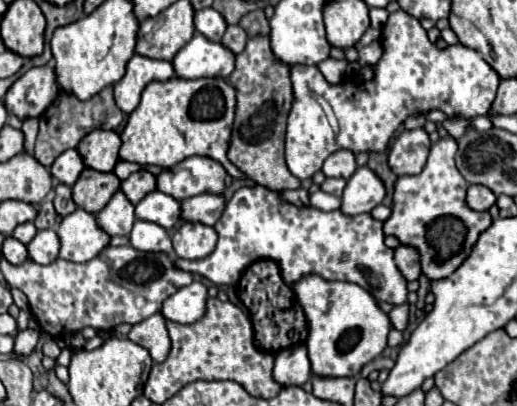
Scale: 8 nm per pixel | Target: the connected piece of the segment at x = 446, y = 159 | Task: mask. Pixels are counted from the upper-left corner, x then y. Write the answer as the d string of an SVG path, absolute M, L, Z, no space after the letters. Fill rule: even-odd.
M441 137L437 143L433 143L423 171L419 175L405 175L397 179L393 195L393 215L385 221L387 235L395 235L403 245L411 245L419 251L423 275L427 275L429 279L443 279L447 275L453 275L455 269L471 252L479 233L491 225L491 215L467 207L465 193L469 185L455 167L455 153L457 153L457 143L453 137ZM445 215L457 217L463 223L467 223L467 233L463 248L458 254L447 259L447 263L435 263L435 255L431 255L431 247L427 247L427 227Z

